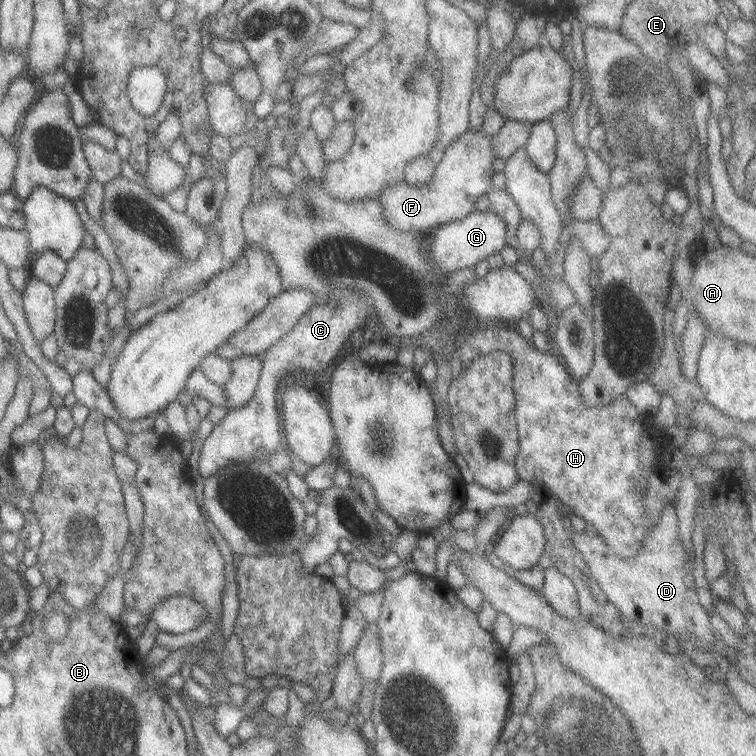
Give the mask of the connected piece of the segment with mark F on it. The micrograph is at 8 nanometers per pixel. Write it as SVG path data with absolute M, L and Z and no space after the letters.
M468 127L455 142L445 146L446 149L434 166L433 174L426 185L386 184L379 191L379 198L376 198L386 223L399 232L414 230L427 236L438 225L461 220L474 211L477 198L489 190L490 177L493 175L491 161L495 156L490 138L481 128L474 132Z

